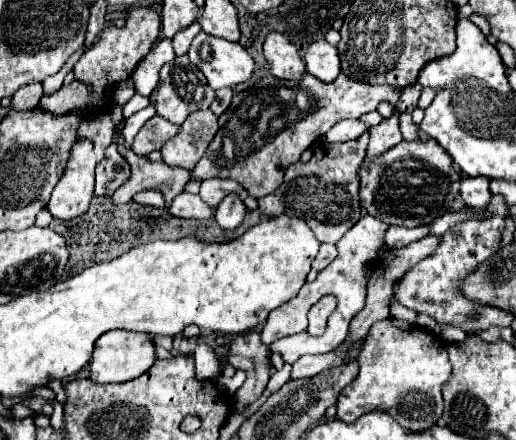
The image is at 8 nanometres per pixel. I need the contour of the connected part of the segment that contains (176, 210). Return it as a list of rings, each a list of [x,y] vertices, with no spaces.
[[[190,193],[176,195],[166,211],[174,217],[186,217],[186,219],[208,219],[214,213],[214,209],[208,207],[200,199],[200,195],[190,195]]]

